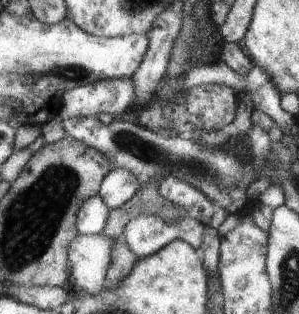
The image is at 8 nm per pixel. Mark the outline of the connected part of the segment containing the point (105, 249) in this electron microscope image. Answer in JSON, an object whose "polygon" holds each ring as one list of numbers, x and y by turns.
{"polygon":[[76,235,68,245,70,281,78,289,96,294,106,284,111,250,116,239,100,235]]}

